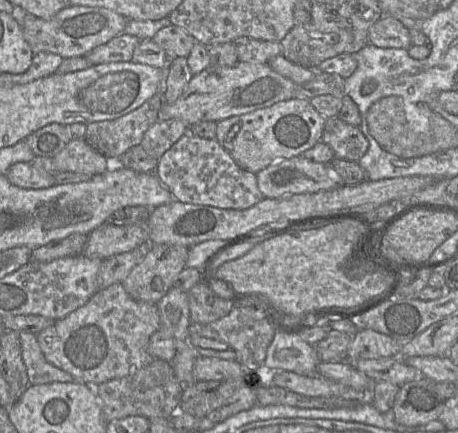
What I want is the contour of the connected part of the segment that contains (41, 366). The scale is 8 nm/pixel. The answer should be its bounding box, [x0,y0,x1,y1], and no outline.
[18,332,75,385]

